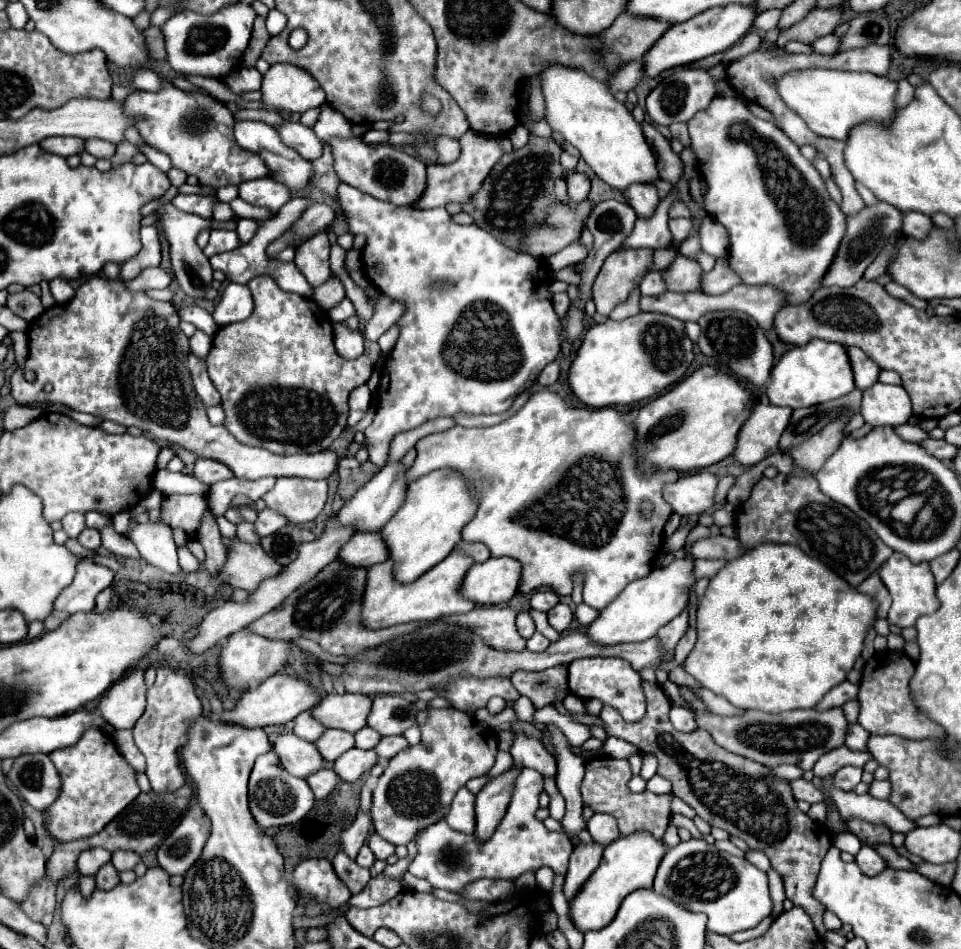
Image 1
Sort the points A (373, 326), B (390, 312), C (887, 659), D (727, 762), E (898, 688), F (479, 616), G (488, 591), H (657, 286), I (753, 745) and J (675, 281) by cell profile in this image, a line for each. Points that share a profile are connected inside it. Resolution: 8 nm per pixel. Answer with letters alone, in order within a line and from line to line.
A B
C E
D
F
G
H
I
J

